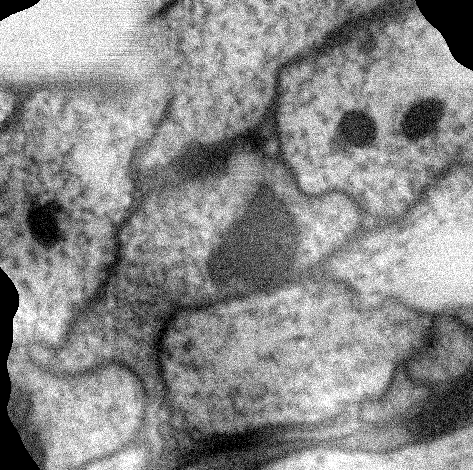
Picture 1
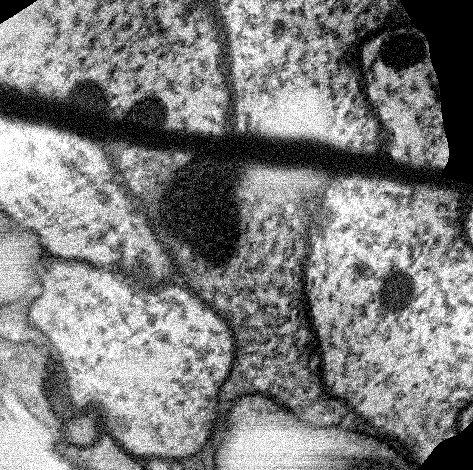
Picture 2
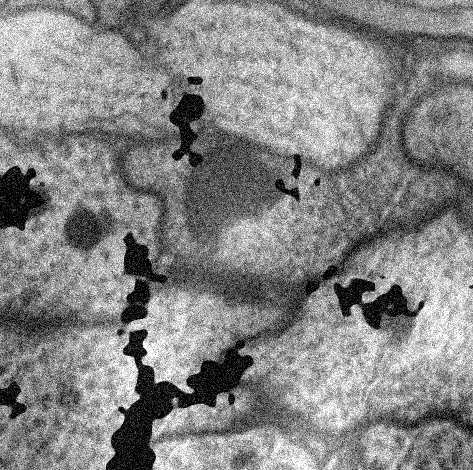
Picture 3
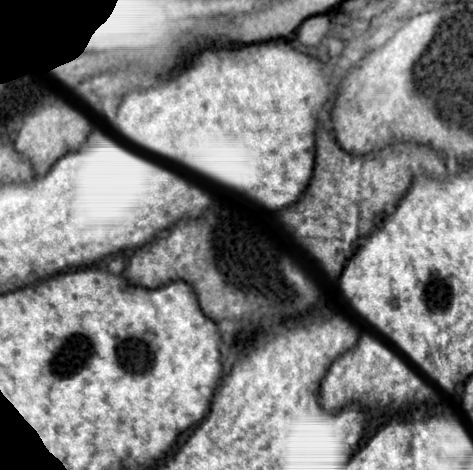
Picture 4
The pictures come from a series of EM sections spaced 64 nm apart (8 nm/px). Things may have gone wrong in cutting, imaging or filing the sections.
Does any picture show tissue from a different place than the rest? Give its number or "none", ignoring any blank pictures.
none

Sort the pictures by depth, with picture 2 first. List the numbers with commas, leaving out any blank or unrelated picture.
2, 4, 3, 1

